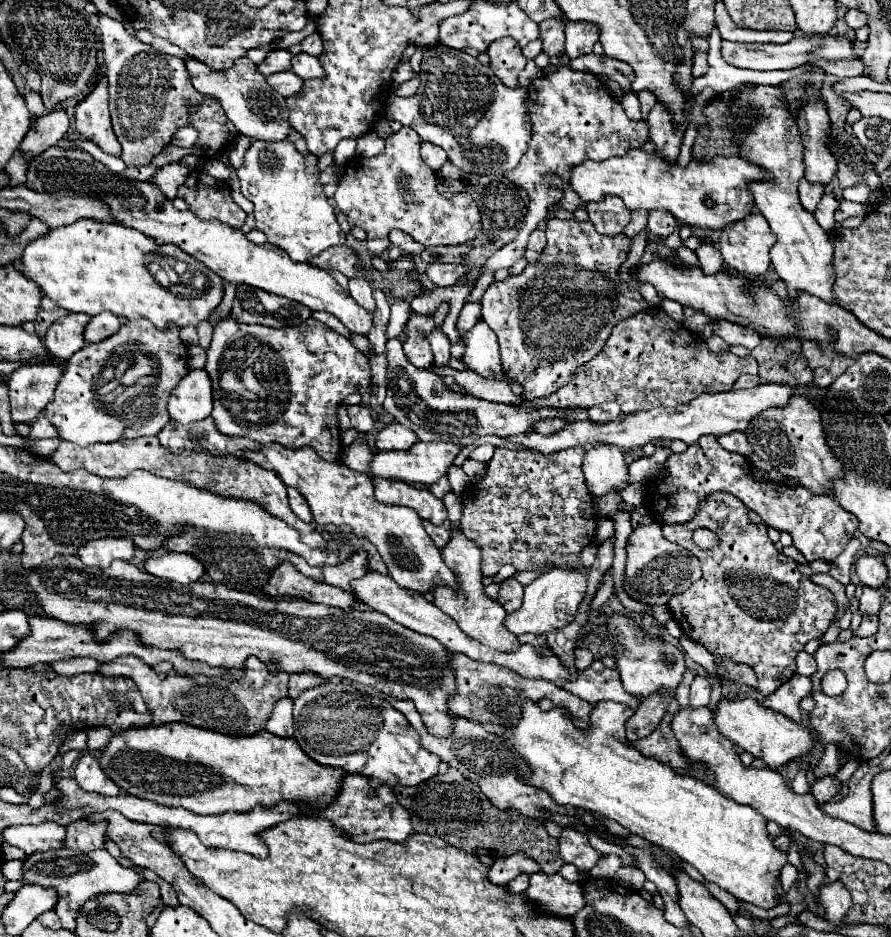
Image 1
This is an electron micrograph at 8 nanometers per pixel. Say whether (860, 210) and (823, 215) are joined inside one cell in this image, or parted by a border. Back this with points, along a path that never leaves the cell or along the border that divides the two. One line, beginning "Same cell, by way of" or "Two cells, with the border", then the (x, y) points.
Two cells, with the border (836, 221), (834, 215), (837, 211), (837, 208), (839, 207), (841, 198)

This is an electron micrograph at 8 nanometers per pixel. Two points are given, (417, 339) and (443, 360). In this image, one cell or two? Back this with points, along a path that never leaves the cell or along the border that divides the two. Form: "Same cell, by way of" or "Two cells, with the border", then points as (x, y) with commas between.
Two cells, with the border (434, 364), (433, 351), (431, 350), (431, 346), (429, 346), (429, 340), (427, 340), (427, 332), (431, 332), (433, 328), (436, 328)

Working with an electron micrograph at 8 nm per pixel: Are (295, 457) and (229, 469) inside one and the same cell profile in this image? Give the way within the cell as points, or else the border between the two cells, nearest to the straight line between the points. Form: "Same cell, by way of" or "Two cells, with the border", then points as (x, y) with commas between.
Two cells, with the border (244, 459), (249, 459), (251, 462), (267, 470), (277, 472), (281, 480), (288, 487)

